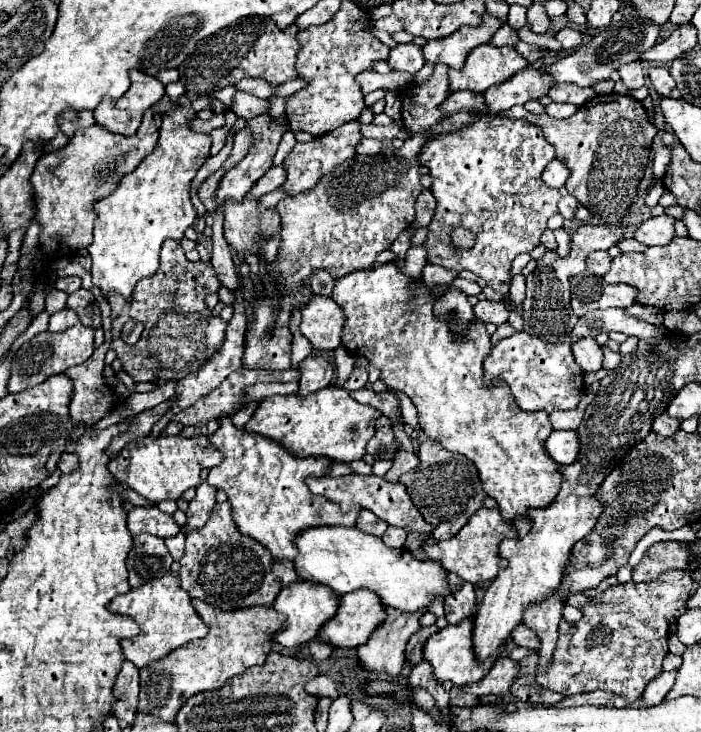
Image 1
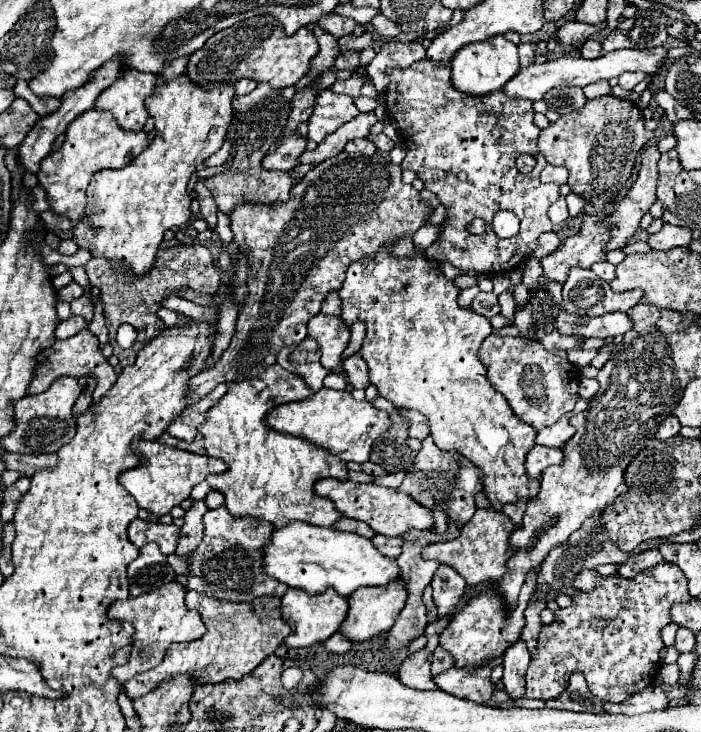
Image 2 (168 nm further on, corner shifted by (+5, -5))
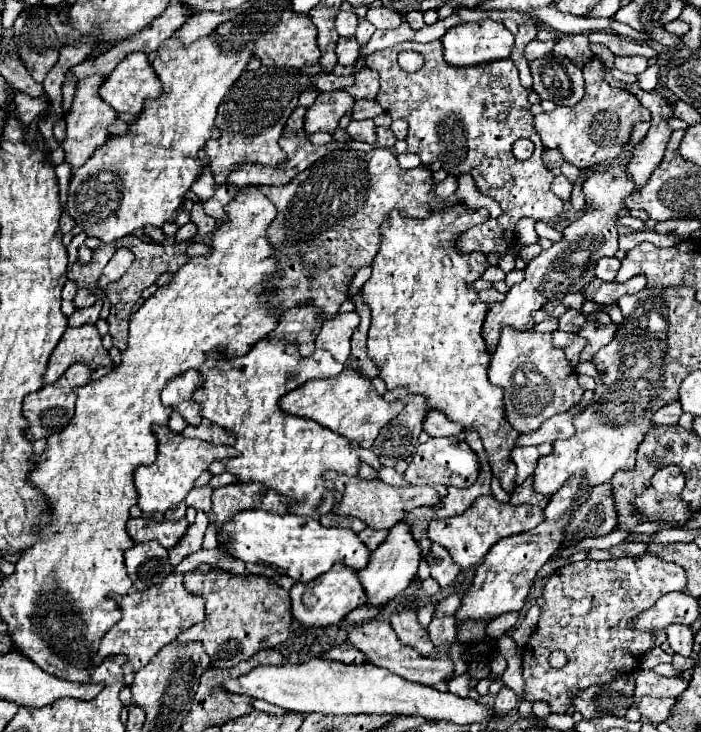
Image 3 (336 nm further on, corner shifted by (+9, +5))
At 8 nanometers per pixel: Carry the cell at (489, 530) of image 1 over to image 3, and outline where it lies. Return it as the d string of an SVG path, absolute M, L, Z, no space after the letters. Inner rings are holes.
M484 496L484 498L478 498L460 516L454 516L448 520L432 520L428 526L428 538L430 538L430 542L444 546L460 568L470 568L470 566L480 564L484 560L484 556L488 554L488 550L498 540L502 540L506 536L514 536L518 532L528 532L530 528L538 526L542 520L544 520L544 514L538 506L530 506L530 504L510 506L510 504L498 502L492 496Z

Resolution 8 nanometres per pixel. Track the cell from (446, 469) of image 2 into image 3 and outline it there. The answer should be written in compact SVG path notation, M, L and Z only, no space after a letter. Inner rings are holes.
M462 436L454 438L430 438L428 442L420 444L408 470L404 472L406 480L414 480L414 484L444 484L444 486L456 486L456 488L468 488L476 482L480 472L480 464L476 458L476 452L464 442Z

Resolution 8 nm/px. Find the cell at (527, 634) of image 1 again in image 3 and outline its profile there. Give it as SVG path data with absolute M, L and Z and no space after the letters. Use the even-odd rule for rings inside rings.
M502 686L500 692L496 694L496 702L494 702L494 710L498 710L500 714L508 714L510 710L516 708L516 702L518 702L518 696L514 694L512 688L508 686Z

